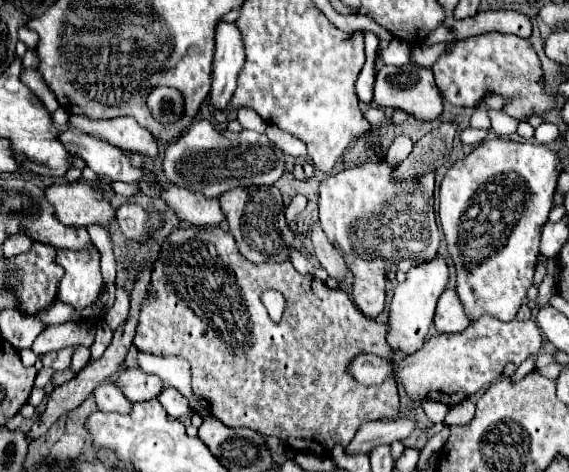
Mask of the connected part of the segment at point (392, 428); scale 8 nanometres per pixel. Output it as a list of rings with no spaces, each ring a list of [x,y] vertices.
[[[398,417],[398,419],[378,419],[378,421],[368,421],[366,425],[360,425],[360,433],[356,433],[354,441],[348,445],[346,453],[348,455],[358,455],[358,453],[370,453],[374,447],[386,443],[390,445],[392,441],[402,441],[406,439],[416,427],[416,421],[408,417]]]

